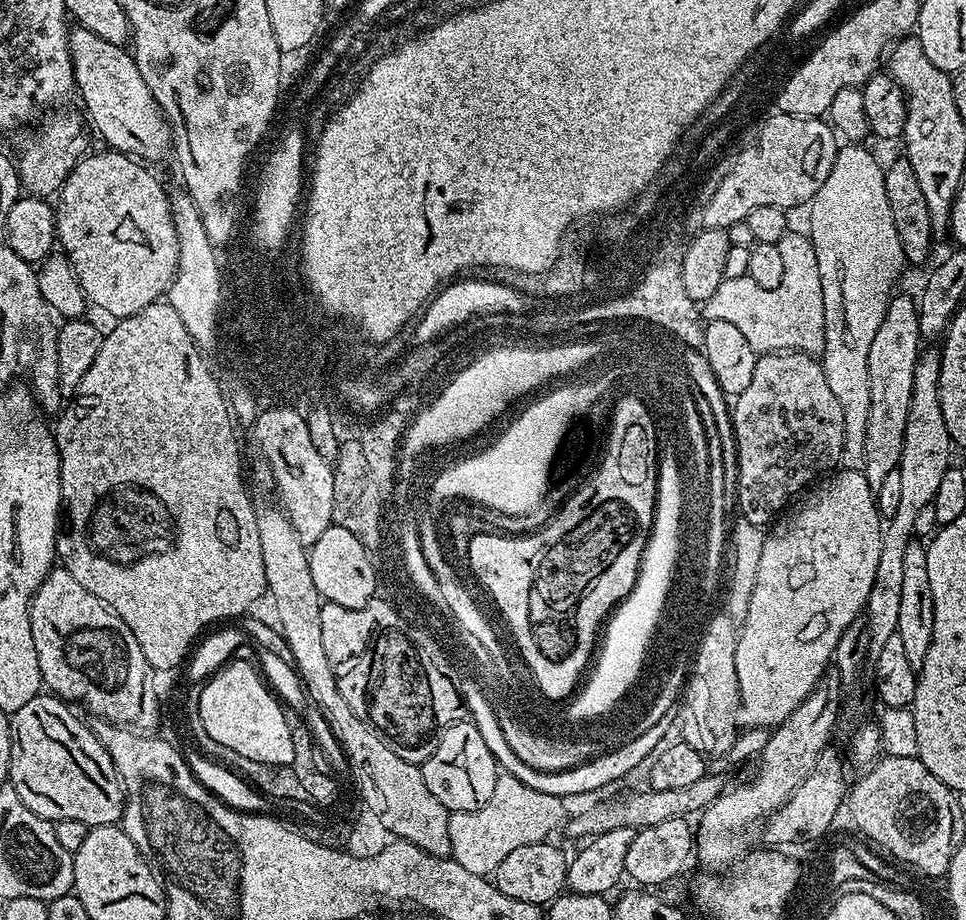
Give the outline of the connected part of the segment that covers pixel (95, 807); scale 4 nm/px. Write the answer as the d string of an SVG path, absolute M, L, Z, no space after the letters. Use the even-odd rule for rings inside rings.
M41 694L30 698L26 706L11 713L12 749L8 763L8 780L18 790L18 798L42 818L53 822L62 818L74 818L89 826L121 823L124 814L124 784L118 770L106 750L106 746L96 737L95 731L88 728L71 712L59 696Z

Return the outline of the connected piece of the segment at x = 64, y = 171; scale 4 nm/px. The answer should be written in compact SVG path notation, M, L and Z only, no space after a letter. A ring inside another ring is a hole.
M68 112L65 116L49 115L39 125L39 127L41 126L40 133L36 137L25 138L24 149L20 152L20 160L18 156L20 183L25 193L41 198L55 197L59 193L60 187L66 182L70 170L80 161L80 157L85 155L87 148L84 147L87 146L88 140L80 133L84 128L85 121L82 119L81 113L77 112Z

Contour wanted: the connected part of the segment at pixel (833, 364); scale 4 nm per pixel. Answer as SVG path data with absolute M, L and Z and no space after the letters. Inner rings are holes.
M848 142L837 151L834 158L834 166L830 170L830 178L822 182L818 194L810 202L808 212L808 228L806 235L814 246L814 258L818 258L818 278L822 278L822 306L824 307L824 317L826 326L824 327L824 350L822 353L822 363L826 382L830 385L830 391L834 398L838 398L838 406L842 406L842 426L844 427L844 441L842 442L842 454L840 464L844 468L863 469L863 439L866 436L866 418L870 414L870 374L866 366L866 358L870 358L870 342L874 342L874 334L878 334L878 326L882 326L882 318L886 318L886 306L892 301L896 279L900 276L900 271L906 268L906 261L902 254L902 242L898 242L898 230L894 230L894 218L890 215L890 202L886 202L886 182L884 181L884 168L876 161L876 156L866 149L860 148L859 143Z

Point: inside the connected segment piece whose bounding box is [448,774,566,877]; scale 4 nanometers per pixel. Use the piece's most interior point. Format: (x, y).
(517, 815)

